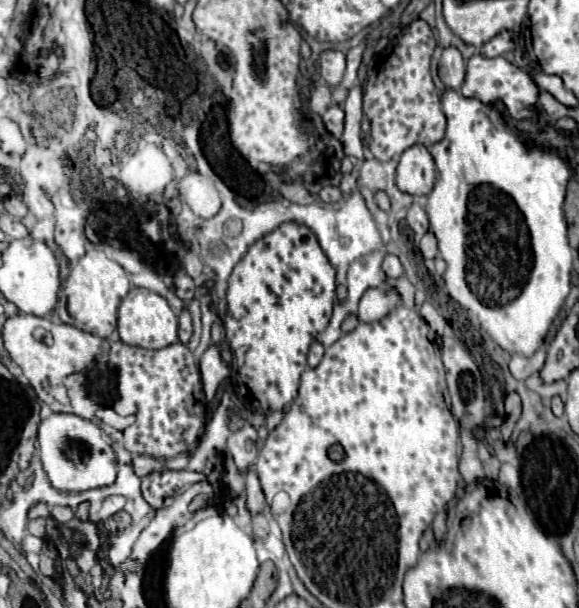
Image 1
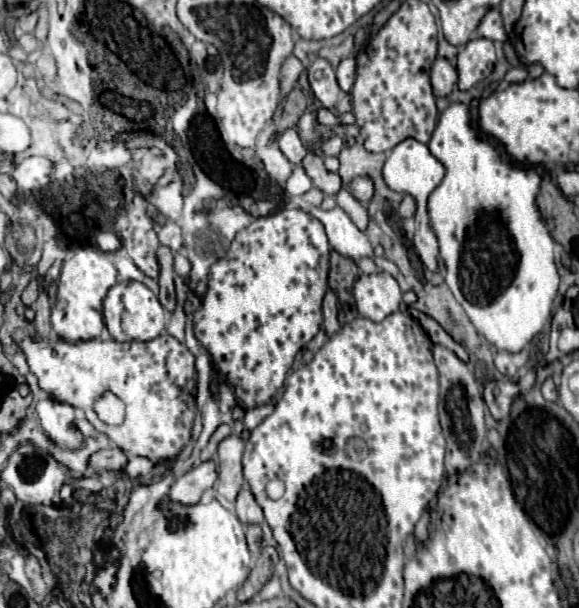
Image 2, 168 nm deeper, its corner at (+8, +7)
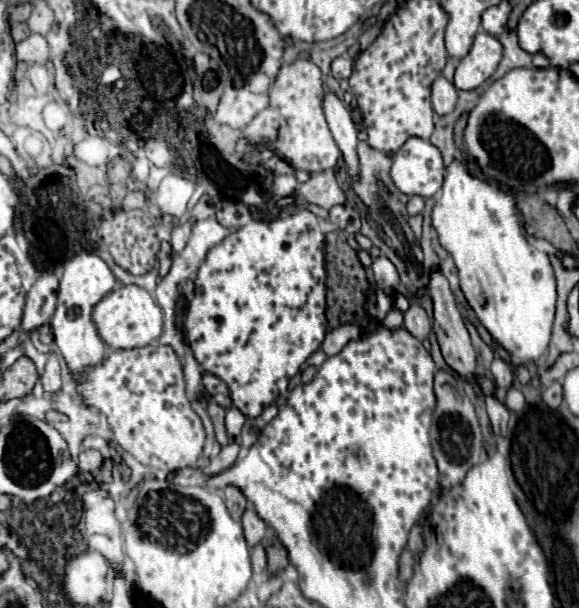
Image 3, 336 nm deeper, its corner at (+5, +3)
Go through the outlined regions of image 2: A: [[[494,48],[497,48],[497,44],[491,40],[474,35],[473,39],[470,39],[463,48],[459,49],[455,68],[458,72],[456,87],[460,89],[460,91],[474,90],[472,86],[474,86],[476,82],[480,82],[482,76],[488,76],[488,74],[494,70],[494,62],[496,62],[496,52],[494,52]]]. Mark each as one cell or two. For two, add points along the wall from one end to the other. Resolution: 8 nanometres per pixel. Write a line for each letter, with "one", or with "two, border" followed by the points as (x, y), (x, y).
A: one

